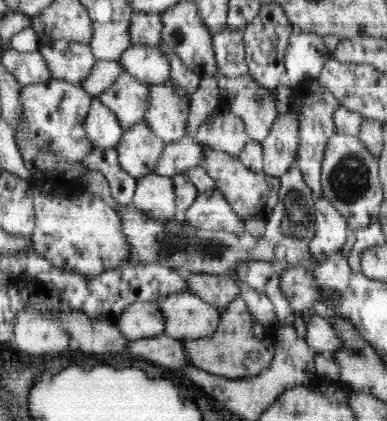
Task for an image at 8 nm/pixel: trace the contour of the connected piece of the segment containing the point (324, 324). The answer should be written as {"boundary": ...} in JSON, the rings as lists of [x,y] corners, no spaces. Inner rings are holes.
{"boundary":[[[305,310],[303,319],[307,323],[307,336],[305,340],[314,352],[329,352],[335,354],[339,346],[343,346],[343,339],[337,337],[337,331],[333,329],[329,318],[320,311]]]}

